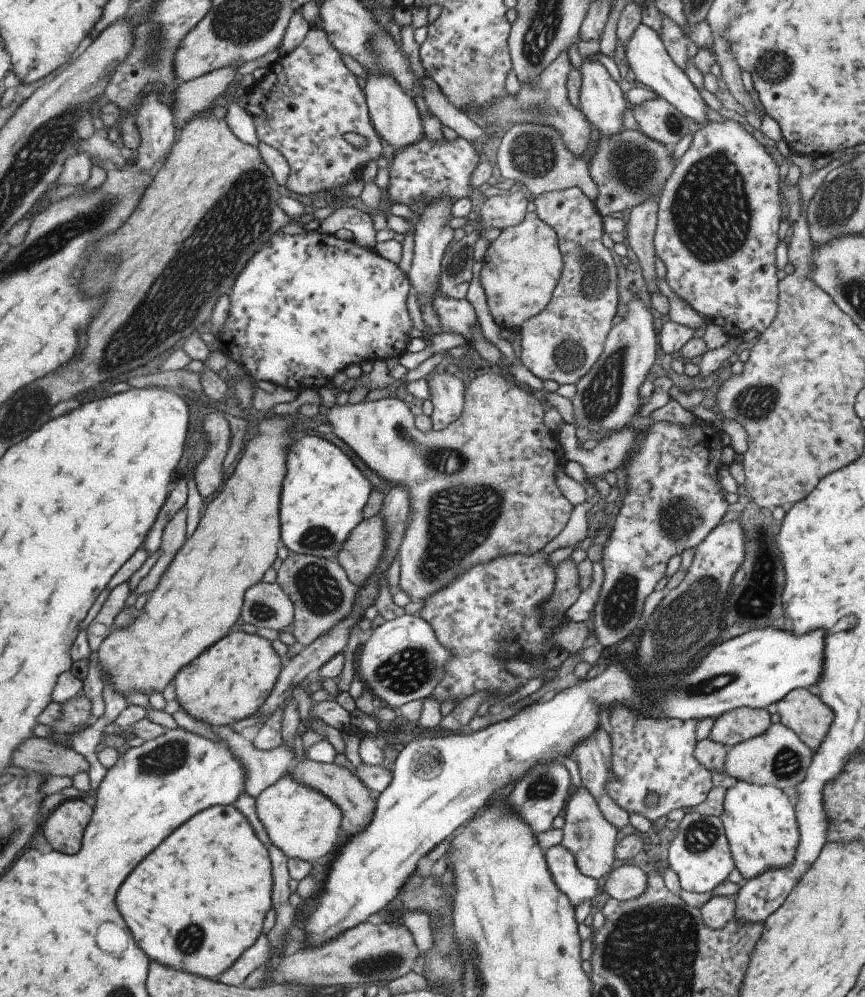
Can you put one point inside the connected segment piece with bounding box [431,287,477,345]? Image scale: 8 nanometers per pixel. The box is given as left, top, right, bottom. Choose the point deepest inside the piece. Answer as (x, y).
(458, 316)

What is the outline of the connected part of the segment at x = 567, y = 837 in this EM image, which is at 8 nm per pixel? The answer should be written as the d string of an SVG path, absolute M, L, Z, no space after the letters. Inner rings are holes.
M572 787L567 796L561 816L565 822L561 826L562 838L560 845L569 850L575 858L576 868L581 874L594 879L605 878L613 870L615 859L615 838L617 830L603 818L595 800L584 787Z

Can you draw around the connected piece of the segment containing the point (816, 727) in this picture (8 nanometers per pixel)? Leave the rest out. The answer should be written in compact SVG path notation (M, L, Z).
M797 688L776 704L779 723L789 728L809 749L817 749L833 720L833 712L813 690Z

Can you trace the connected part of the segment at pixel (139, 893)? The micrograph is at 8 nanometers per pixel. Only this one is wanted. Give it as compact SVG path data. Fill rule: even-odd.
M210 806L207 810L191 816L187 822L183 822L179 828L175 828L175 832L171 832L171 836L167 836L167 840L163 840L155 850L151 850L133 870L125 877L123 884L119 886L117 894L115 894L115 906L121 914L121 918L125 920L135 944L143 950L143 954L153 963L163 964L164 967L173 970L183 970L192 975L218 981L219 977L237 958L239 954L249 948L255 938L261 932L261 922L267 914L267 910L271 908L271 866L268 858L267 845L262 844L255 836L249 822L245 816L234 808L229 806Z

